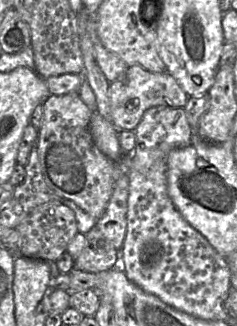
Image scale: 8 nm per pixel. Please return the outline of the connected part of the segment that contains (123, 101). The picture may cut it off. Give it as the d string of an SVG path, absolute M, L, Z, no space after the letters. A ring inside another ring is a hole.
M140 65L128 66L109 86L112 123L119 130L134 130L145 111L154 106L183 108L189 98L167 71L150 72Z

